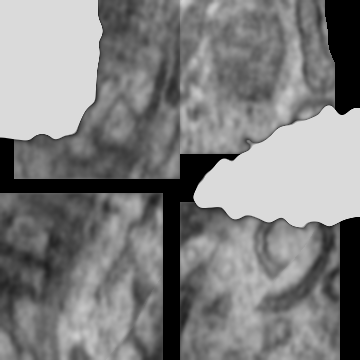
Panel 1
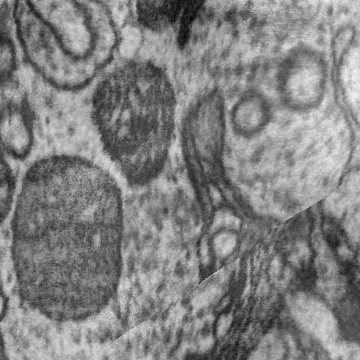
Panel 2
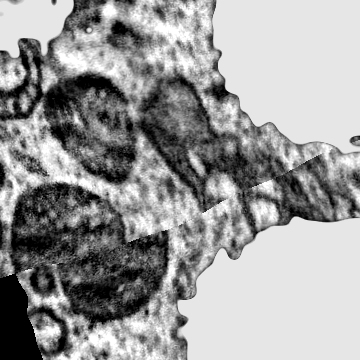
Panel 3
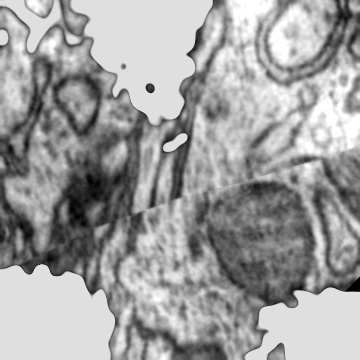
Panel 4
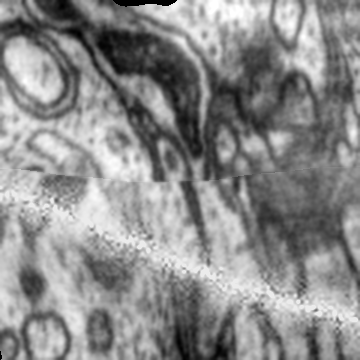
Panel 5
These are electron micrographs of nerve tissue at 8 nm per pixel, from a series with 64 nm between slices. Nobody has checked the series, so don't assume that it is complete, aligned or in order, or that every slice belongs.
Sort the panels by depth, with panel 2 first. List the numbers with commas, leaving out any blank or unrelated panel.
2, 3, 4, 1, 5

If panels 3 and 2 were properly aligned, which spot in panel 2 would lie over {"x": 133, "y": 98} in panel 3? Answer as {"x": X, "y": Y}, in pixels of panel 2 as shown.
{"x": 176, "y": 101}

